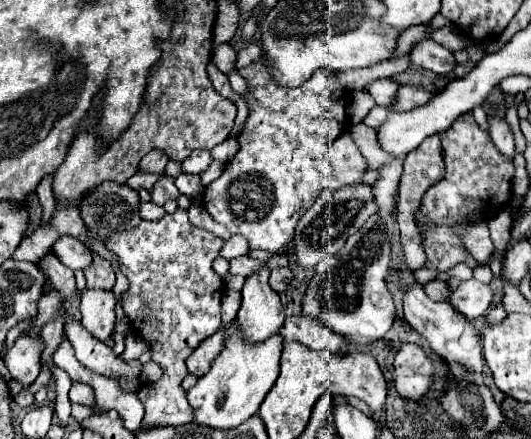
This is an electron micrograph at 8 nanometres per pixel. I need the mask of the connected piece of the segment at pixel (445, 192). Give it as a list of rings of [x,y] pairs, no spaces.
[[[463,113],[455,119],[455,123],[443,131],[443,159],[445,159],[445,177],[429,187],[421,199],[421,207],[417,211],[417,225],[423,233],[423,249],[427,255],[427,269],[447,273],[457,263],[467,263],[471,269],[477,261],[467,253],[465,245],[461,243],[461,233],[465,227],[491,221],[497,217],[513,197],[511,181],[513,181],[513,161],[507,161],[495,149],[489,131],[483,131],[471,113]]]

